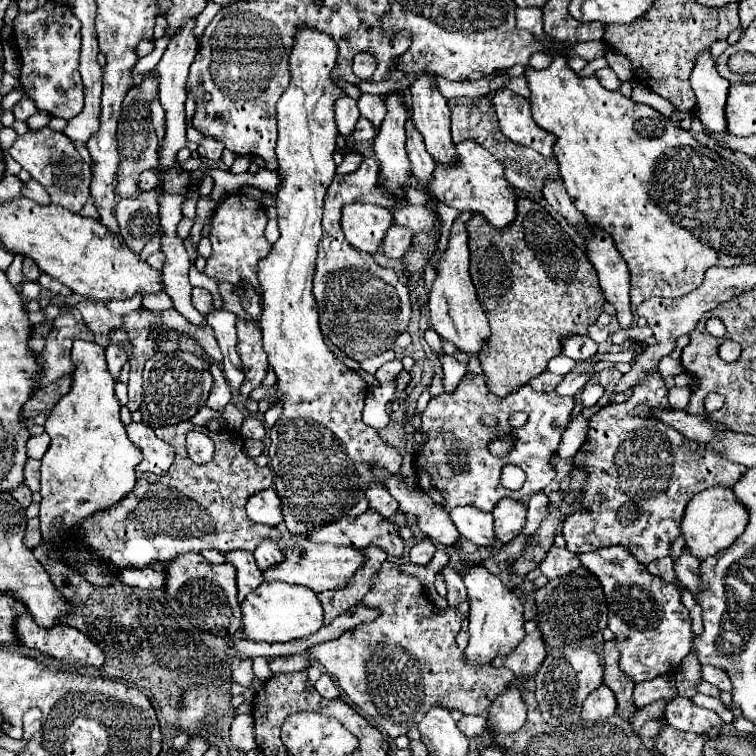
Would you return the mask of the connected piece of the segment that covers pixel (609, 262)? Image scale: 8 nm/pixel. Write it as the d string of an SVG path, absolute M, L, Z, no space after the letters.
M591 227L591 231L595 231L595 239L587 243L587 257L597 269L599 283L607 301L617 309L619 325L627 329L633 323L633 309L629 305L627 265L623 263L623 257L615 251L615 245L605 231L599 231L597 227Z

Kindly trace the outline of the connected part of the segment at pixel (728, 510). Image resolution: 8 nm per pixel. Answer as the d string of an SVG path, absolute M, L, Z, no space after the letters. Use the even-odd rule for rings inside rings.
M711 487L703 493L693 495L681 519L681 535L685 539L685 549L699 561L727 549L747 527L747 511L741 503L735 503L735 495L725 487Z

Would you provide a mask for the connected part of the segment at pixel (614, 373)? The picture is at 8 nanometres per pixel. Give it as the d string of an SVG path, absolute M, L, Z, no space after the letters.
M603 369L603 371L599 371L599 383L607 389L607 393L603 395L603 399L599 401L601 405L607 405L607 401L609 401L609 397L611 397L611 391L615 389L615 383L617 383L621 377L623 377L623 373L617 371L617 369Z

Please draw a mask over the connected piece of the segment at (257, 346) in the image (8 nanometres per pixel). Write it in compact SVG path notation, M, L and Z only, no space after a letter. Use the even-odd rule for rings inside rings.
M239 319L237 321L237 335L239 335L237 353L243 363L243 371L245 371L245 381L239 389L239 393L243 399L249 399L251 391L257 389L261 385L261 381L265 379L267 355L263 355L261 331L255 327L255 321L245 323Z

